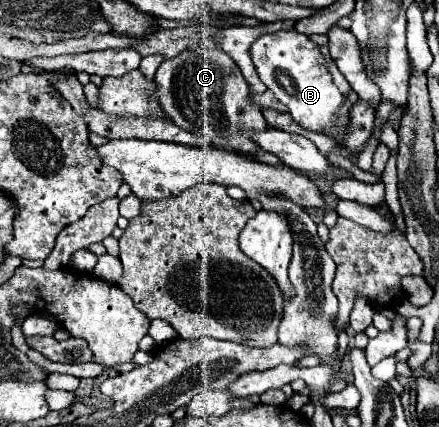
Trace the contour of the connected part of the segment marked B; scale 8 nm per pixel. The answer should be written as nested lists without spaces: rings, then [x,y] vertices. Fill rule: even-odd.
[[[282,30],[260,36],[252,44],[250,54],[260,80],[282,104],[288,106],[294,122],[310,132],[332,136],[332,130],[338,126],[338,112],[342,108],[344,96],[324,66],[326,60],[320,54],[320,48],[308,36],[298,34],[296,30]]]

